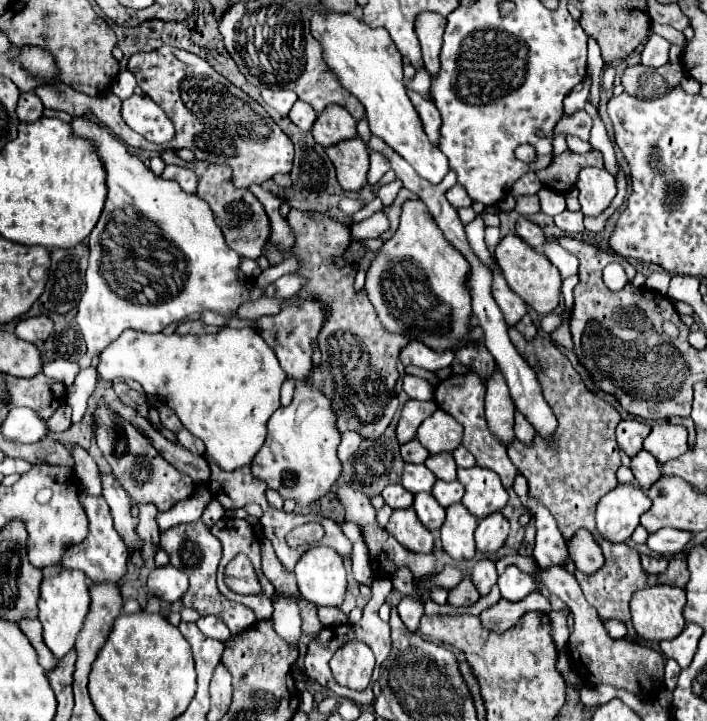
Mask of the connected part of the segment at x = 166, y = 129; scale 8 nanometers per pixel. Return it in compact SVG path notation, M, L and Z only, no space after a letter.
M133 95L125 99L121 115L133 131L141 133L145 139L153 143L165 143L173 139L175 133L173 123L167 119L163 109L155 105L147 95L145 97Z

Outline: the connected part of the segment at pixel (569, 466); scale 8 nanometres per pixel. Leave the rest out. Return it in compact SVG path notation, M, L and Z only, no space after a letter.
M509 331L509 335L517 351L529 361L531 367L543 367L543 371L537 373L537 379L543 387L547 403L559 419L559 429L555 435L559 445L557 453L553 453L545 441L535 435L535 441L529 447L515 441L507 449L509 459L527 477L529 497L543 503L555 517L565 541L571 541L581 527L591 535L599 535L595 529L595 505L605 491L609 493L617 487L615 471L621 465L621 457L615 441L615 427L621 421L621 415L611 403L603 401L585 387L571 361L547 335L539 333L533 341L525 341L519 331Z

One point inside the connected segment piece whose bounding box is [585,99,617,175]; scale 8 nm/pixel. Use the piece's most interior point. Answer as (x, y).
(599, 139)

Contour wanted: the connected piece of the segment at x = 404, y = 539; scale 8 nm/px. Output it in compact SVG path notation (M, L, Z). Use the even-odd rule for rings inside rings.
M411 507L393 511L389 523L385 525L385 531L389 531L389 535L393 535L401 545L405 545L413 553L427 555L433 551L433 535L429 529L423 527Z

